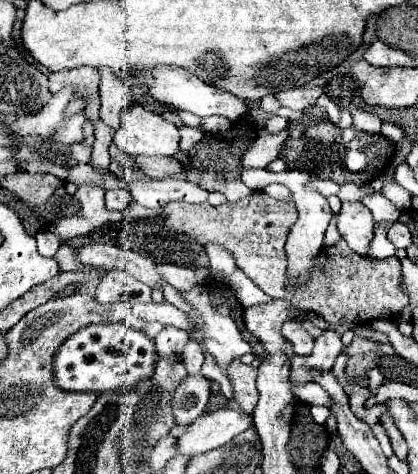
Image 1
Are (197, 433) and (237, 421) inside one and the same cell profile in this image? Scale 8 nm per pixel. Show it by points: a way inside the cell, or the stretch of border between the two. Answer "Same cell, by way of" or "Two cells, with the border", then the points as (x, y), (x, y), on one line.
Same cell, by way of (224, 423)

